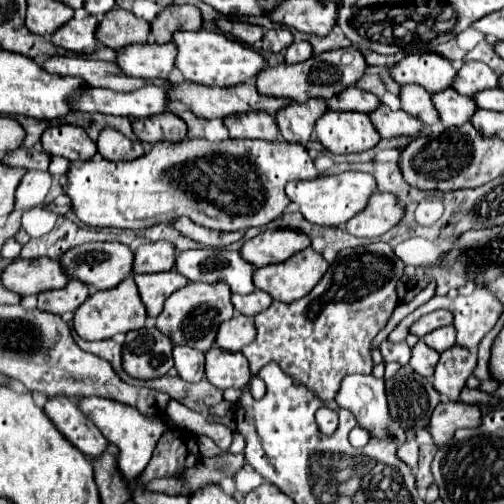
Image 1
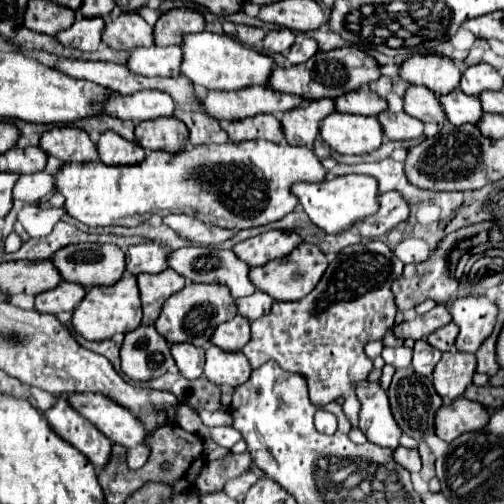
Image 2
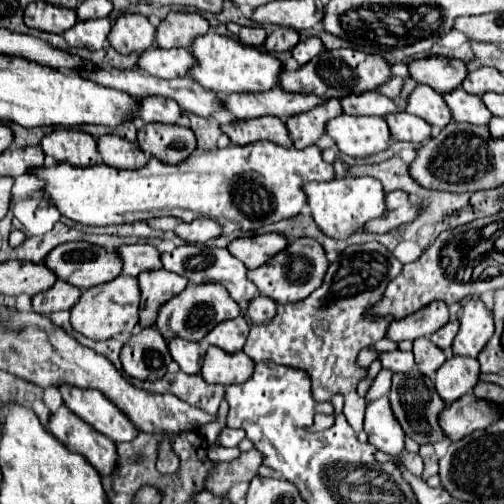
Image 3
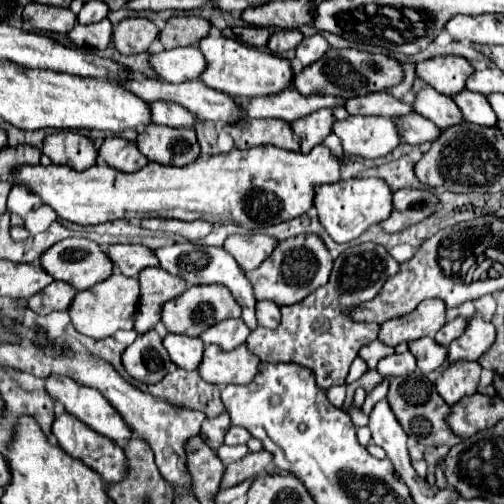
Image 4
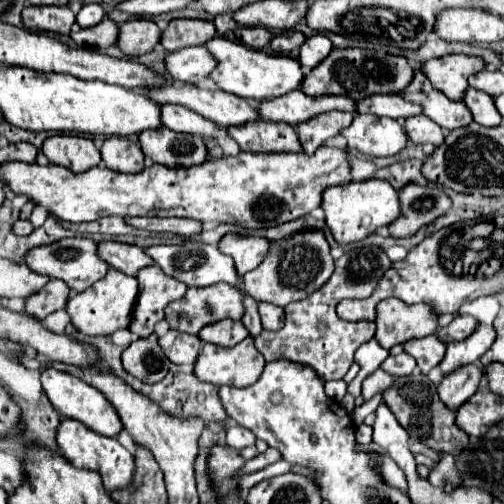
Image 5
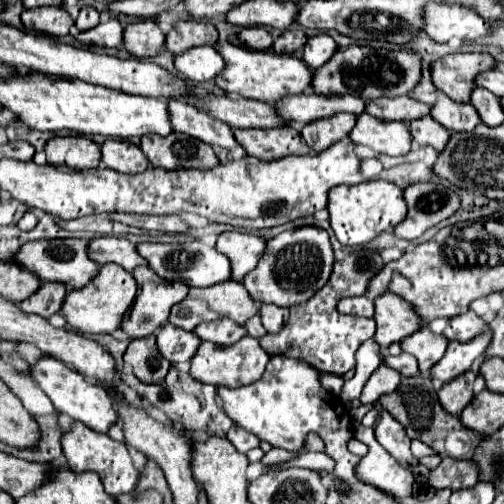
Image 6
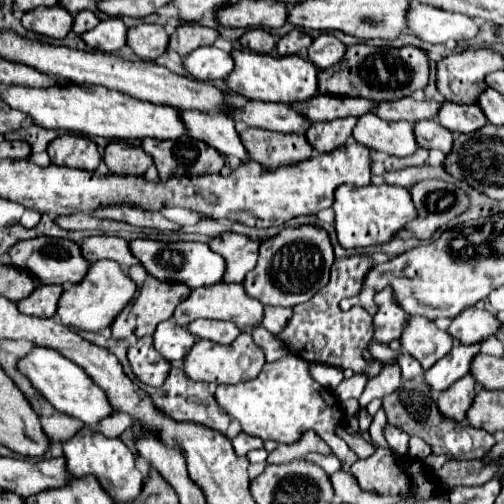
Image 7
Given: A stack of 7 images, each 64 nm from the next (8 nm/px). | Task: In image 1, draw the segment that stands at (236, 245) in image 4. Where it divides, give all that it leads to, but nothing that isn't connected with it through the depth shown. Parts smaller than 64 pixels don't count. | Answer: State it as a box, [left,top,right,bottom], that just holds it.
[240,230,310,266]

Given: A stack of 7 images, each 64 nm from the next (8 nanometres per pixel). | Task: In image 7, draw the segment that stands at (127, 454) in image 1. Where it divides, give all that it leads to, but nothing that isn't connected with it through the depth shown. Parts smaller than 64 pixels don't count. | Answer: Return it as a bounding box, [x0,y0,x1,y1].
[18,346,112,424]

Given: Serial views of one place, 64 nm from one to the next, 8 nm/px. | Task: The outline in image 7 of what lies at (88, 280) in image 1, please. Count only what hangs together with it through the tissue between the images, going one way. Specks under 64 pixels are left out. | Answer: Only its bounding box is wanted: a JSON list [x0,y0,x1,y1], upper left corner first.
[8,236,88,286]

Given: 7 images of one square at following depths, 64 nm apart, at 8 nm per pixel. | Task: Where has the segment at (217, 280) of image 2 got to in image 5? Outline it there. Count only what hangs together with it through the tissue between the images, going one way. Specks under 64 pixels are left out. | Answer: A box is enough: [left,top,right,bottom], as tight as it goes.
[144,242,262,336]

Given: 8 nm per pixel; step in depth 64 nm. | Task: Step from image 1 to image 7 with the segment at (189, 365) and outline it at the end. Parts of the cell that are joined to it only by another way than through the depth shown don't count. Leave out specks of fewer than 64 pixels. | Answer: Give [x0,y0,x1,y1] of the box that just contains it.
[154,320,196,362]

